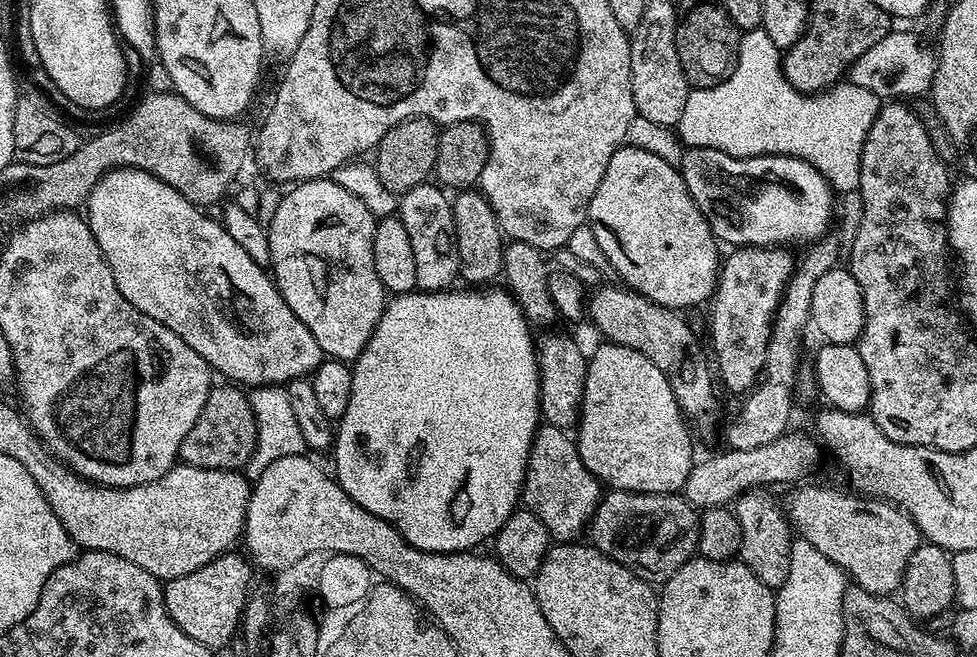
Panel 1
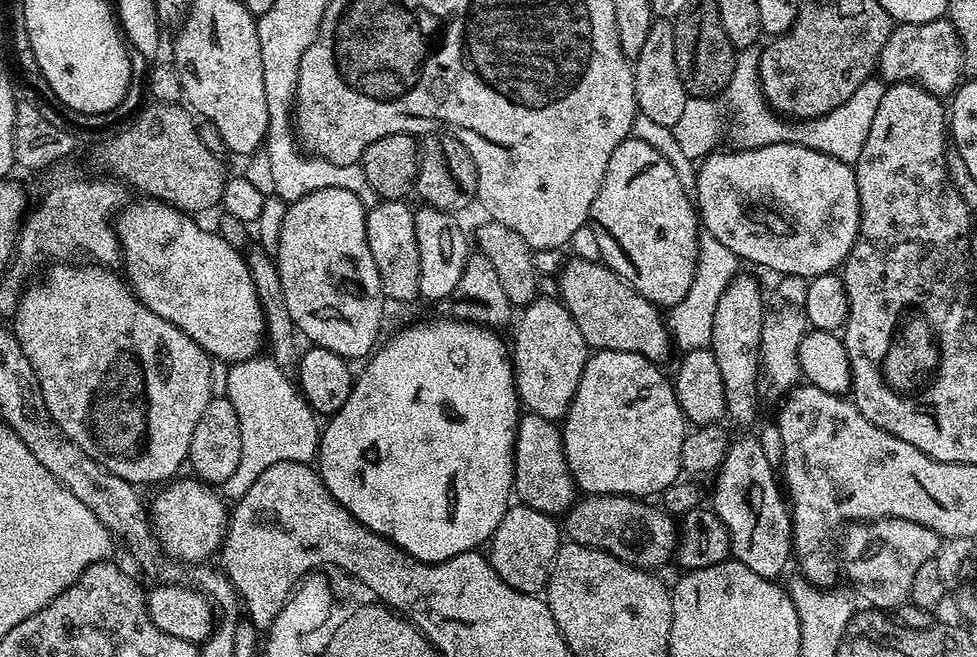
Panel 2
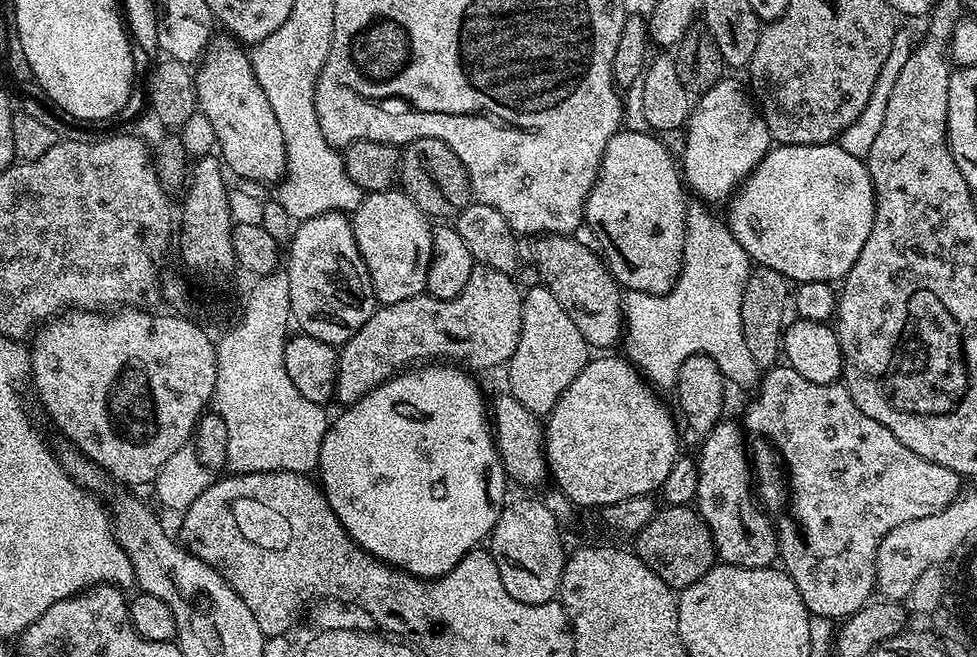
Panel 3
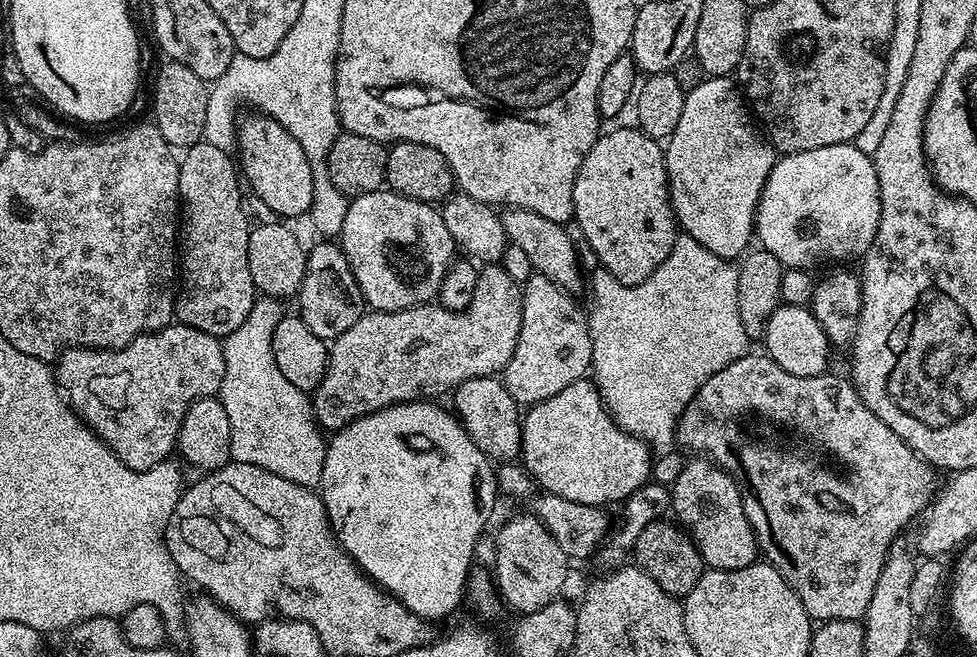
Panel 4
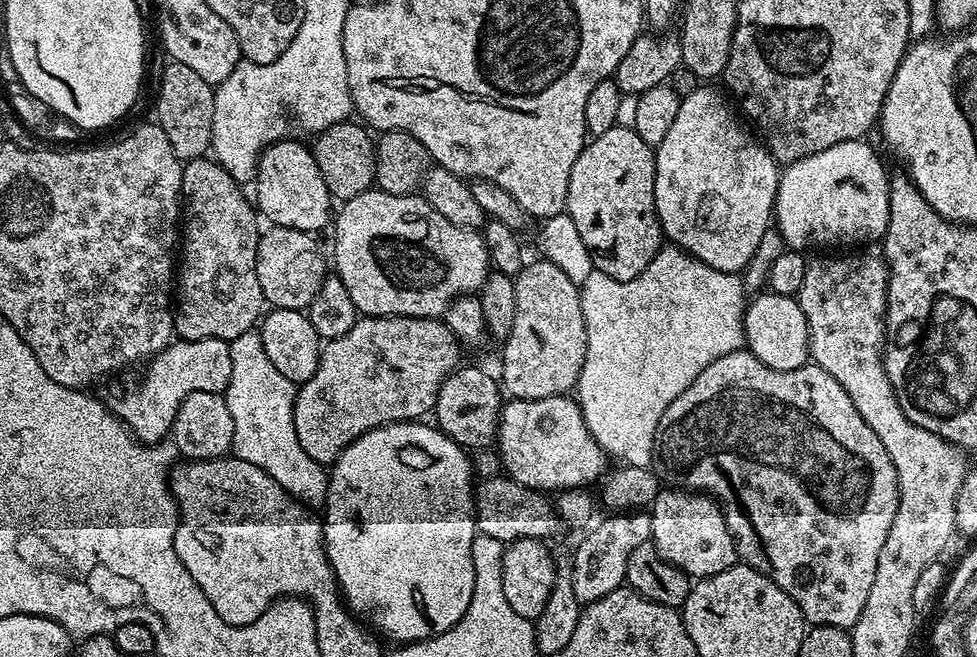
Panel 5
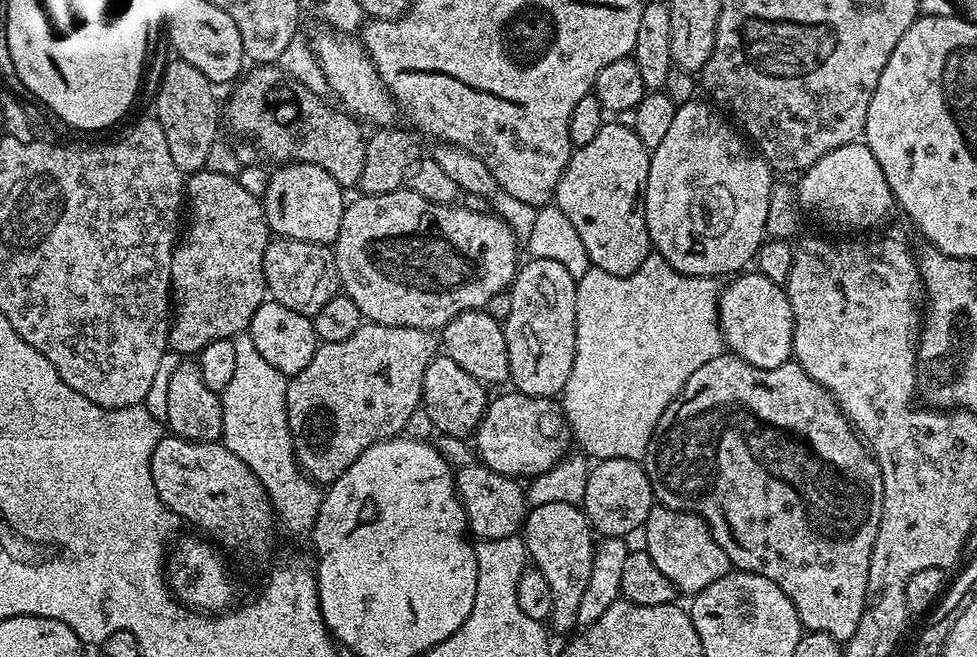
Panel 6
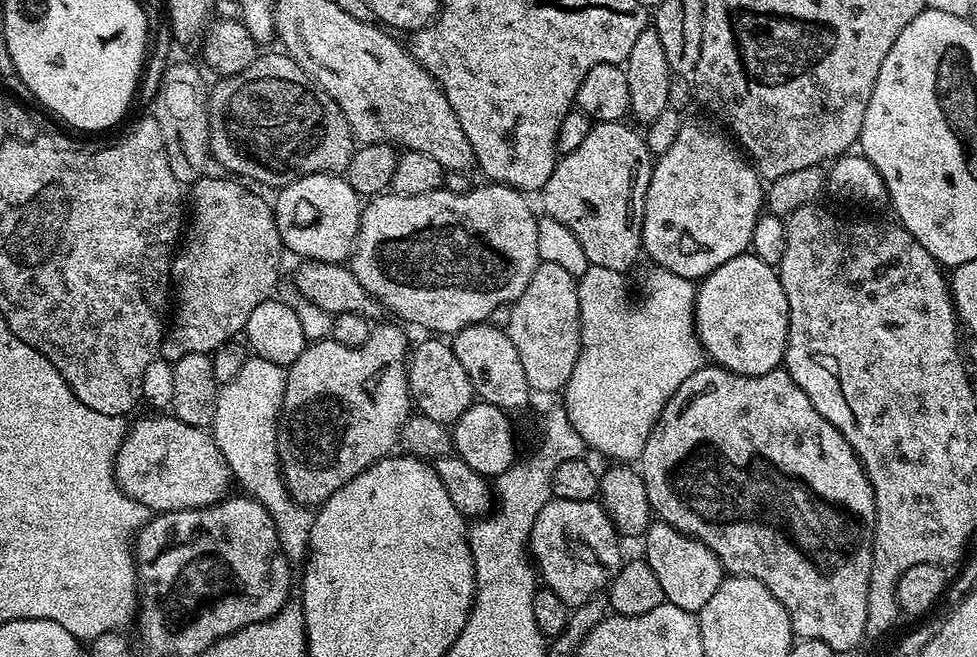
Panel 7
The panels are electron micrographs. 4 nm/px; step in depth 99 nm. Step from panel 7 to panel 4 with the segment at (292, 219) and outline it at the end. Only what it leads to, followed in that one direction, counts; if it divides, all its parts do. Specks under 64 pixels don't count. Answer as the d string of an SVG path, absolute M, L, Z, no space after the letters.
M248 114L239 121L236 129L235 151L238 155L238 168L243 179L252 189L251 195L274 210L280 218L300 216L309 211L314 198L314 178L312 167L302 154L302 146L290 138L288 131L278 122L263 114Z

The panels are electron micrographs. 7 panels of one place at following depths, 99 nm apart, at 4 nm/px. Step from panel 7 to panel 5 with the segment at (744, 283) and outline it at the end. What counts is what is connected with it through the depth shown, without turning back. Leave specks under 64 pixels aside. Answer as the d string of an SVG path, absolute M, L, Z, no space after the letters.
M767 290L753 295L747 301L744 309L744 343L747 351L758 357L762 362L766 362L766 366L770 366L774 370L798 370L803 364L809 363L806 314L802 314L799 299L794 296L774 294Z

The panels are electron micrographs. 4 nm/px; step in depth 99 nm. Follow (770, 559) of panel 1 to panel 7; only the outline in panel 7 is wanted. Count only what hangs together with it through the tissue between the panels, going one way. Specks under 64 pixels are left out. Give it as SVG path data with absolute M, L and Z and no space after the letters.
M652 522L642 536L644 541L643 559L648 561L650 570L658 577L665 601L687 612L698 614L714 595L714 590L725 578L725 570L719 558L702 542L693 536L683 536L674 526L663 522Z

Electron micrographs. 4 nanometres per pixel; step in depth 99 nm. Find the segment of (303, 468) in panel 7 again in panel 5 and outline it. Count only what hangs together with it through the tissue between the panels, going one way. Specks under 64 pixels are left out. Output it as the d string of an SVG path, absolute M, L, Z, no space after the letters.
M360 316L356 324L350 326L350 330L346 330L346 334L327 341L321 347L318 370L314 370L314 378L310 378L296 389L294 430L298 430L298 442L302 442L302 450L306 450L306 454L310 454L310 458L314 458L314 462L331 466L336 463L336 459L342 454L342 450L346 450L346 446L350 446L350 442L354 442L362 434L366 434L375 428L380 428L383 424L400 424L404 420L416 422L421 418L427 417L424 415L427 412L429 415L435 409L438 390L442 386L442 382L446 382L449 374L456 371L458 365L461 363L460 352L462 353L460 341L445 326L443 319L414 318L413 316Z

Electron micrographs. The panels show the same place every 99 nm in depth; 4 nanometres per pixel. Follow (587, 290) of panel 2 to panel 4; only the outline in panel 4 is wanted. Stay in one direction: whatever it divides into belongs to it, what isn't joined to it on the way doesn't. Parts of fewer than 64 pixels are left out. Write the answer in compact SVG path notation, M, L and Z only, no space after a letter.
M505 207L500 212L500 221L506 230L511 247L517 248L526 259L532 263L531 271L533 273L550 278L550 282L558 285L563 292L579 293L580 287L585 287L586 280L580 277L580 260L576 257L577 241L572 240L566 231L565 225L558 222L550 222L550 218L542 218L542 214L534 214L534 210L522 210L521 208Z

